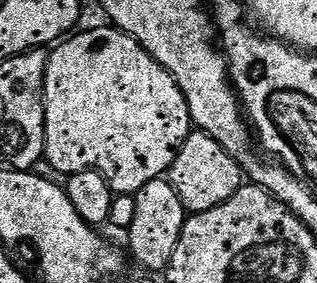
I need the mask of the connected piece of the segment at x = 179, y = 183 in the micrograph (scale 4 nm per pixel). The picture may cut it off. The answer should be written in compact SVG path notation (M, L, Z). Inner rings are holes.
M191 130L190 136L176 153L168 172L172 189L176 189L176 197L184 205L188 213L199 215L208 209L216 209L216 205L224 205L244 186L242 167L212 137L202 131Z

